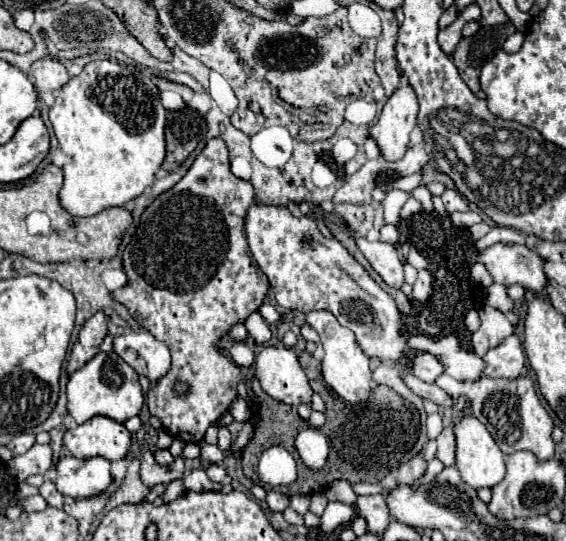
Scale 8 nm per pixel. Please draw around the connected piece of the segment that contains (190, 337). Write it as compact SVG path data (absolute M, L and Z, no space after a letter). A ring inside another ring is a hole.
M220 137L210 139L202 153L194 159L188 173L144 209L136 233L122 253L128 283L110 293L110 297L122 303L142 327L170 347L172 367L156 385L150 387L146 403L150 415L156 415L168 433L185 443L199 443L206 429L236 397L236 385L242 381L240 369L218 351L216 343L228 335L236 323L244 323L252 311L258 311L270 289L266 275L260 267L256 267L252 253L248 251L248 241L244 239L244 215L252 201L252 183L238 179L230 171L226 143ZM182 373L194 373L194 391L186 393L186 397L176 397L172 383L180 381Z

